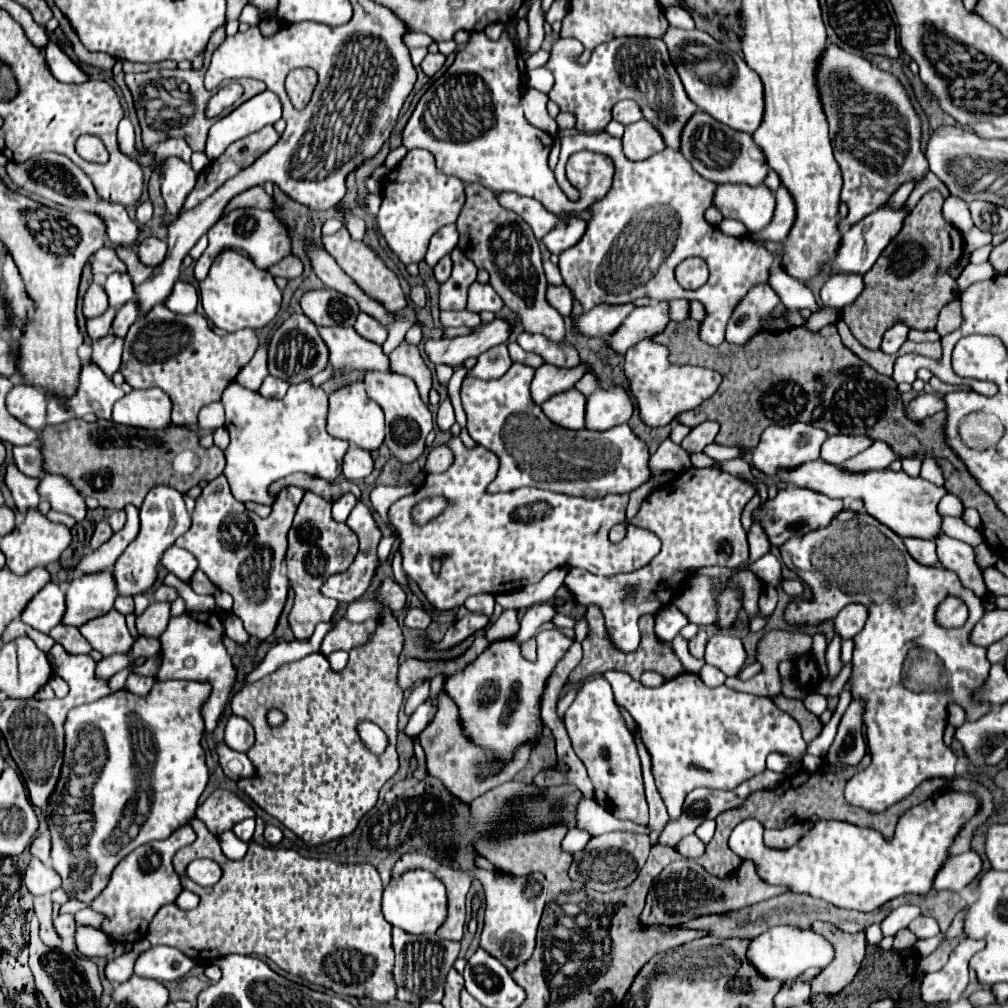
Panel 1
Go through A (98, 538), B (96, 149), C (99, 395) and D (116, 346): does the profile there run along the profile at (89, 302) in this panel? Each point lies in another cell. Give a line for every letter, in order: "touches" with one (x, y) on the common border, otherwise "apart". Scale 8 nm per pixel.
A: apart
B: apart
C: apart
D: apart

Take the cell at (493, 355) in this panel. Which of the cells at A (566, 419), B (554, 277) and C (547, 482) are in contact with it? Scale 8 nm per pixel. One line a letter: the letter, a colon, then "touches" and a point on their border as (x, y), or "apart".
A: apart
B: apart
C: touches (490, 378)

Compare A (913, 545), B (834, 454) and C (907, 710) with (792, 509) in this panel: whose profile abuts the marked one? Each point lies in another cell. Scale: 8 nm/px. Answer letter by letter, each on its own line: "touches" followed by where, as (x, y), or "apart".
A: apart
B: apart
C: touches (814, 530)

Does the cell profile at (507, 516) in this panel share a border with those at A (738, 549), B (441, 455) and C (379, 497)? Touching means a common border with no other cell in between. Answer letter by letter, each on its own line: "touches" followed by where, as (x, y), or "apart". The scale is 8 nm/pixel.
A: touches (635, 569)
B: touches (446, 468)
C: touches (394, 502)

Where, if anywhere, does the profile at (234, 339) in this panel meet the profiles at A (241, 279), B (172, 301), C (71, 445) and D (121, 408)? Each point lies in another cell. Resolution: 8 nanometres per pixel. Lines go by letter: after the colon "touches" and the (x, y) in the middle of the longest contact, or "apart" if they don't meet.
A: touches (241, 329)
B: touches (176, 312)
C: touches (179, 425)
D: touches (164, 393)

